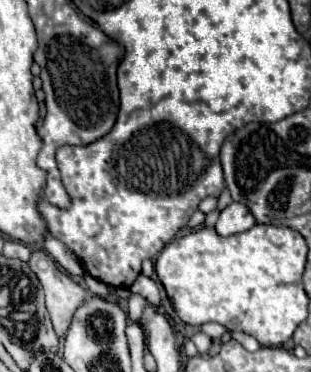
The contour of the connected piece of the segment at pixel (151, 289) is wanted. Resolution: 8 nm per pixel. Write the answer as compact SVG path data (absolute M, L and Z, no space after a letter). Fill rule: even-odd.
M139 275L137 281L135 281L129 289L131 289L133 293L141 293L143 297L147 297L147 301L149 301L153 307L157 307L157 311L163 311L163 315L167 317L167 321L171 323L171 327L173 327L173 331L175 331L175 321L165 313L165 309L163 309L163 305L161 305L161 299L159 299L159 289L157 289L157 285L155 285L153 279L149 279L149 277L145 277L145 275Z

